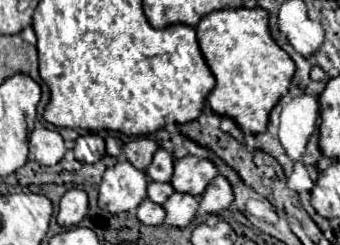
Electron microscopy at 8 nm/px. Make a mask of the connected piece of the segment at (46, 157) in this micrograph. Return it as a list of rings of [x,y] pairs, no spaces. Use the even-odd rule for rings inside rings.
[[[35,127],[29,135],[29,159],[41,165],[57,165],[65,155],[63,137],[47,127]]]

